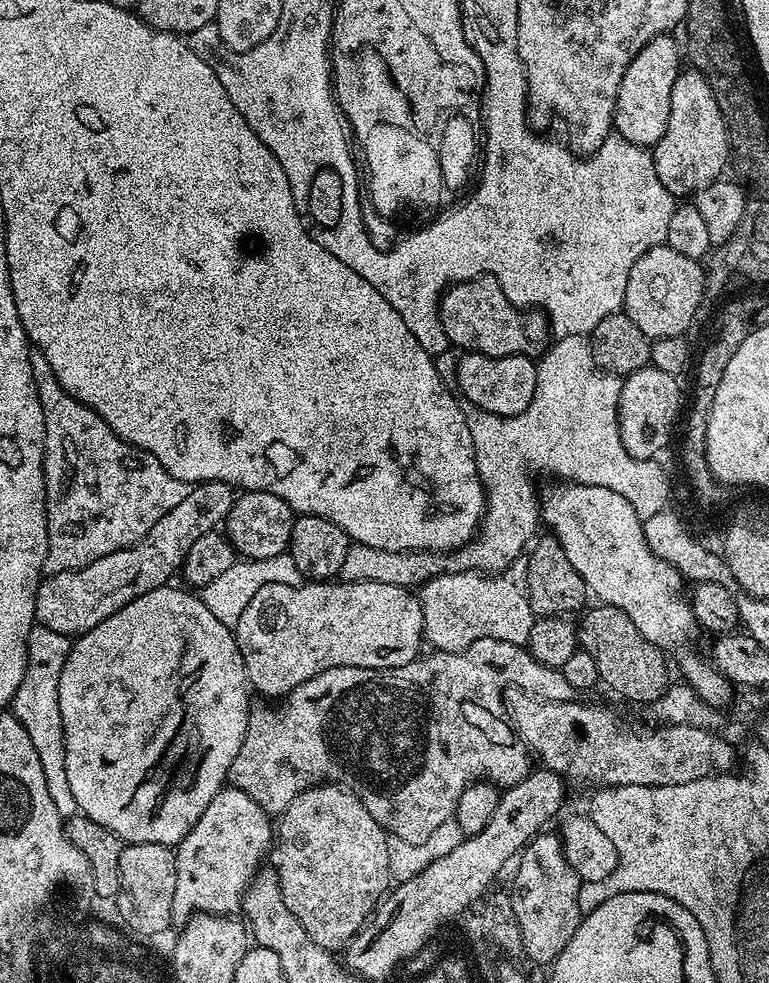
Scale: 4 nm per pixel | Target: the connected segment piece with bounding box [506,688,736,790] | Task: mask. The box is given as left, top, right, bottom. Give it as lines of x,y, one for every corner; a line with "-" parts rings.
510,688
506,693
506,712
510,717
510,723
516,730
516,735
522,741
525,748
537,761
540,760
545,769
551,769
558,775
563,776
565,781
576,784
596,784
592,786
603,786
608,790
619,790
621,788
665,788
666,786
682,786
686,782
694,782
701,780
707,776
715,776
717,774
728,774
733,771
732,768
736,764
736,752
727,744
723,735
708,733
706,730
695,728
690,725
670,724
667,726
656,726
658,728
631,728
628,724
623,724
614,713
608,708
599,708
596,704
580,704
581,702
573,702
570,700
542,700
538,696
533,696
521,689

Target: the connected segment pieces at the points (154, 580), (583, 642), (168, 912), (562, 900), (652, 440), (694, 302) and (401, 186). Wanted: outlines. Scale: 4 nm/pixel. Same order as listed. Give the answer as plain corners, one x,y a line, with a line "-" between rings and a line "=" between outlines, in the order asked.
205,480
189,490
186,498
182,498
170,514
162,514
162,518
150,526
144,539
134,546
114,550
114,554
106,554
106,558
90,562
90,566
78,572
58,572
41,579
36,595
35,623
41,628
75,638
94,630
98,622
106,622
110,614
122,610
122,606
134,602
134,598
165,587
171,581
168,579
183,569
190,546
194,546
202,534
217,531
227,520
233,499
234,489
230,485
=
597,603
595,607
589,607
580,617
585,616
578,620
578,644
598,665
600,684
613,688
618,695
636,704
652,706
670,685
665,653
650,643
638,626
634,626
634,622
613,604
=
124,844
118,858
118,894
114,907
124,919
123,927
137,932
137,937
160,936
174,924
174,882
176,853
166,844
=
548,830
541,831
539,836
524,845
515,868
516,877
512,880
510,895
522,934
523,955
529,956
536,964
551,965
562,954
566,942
574,938
580,925
582,913
578,906
578,890
582,882
576,877
570,862
566,862
559,835
552,833
551,836
=
640,368
623,377
620,386
620,401
618,402
618,422
620,423
620,437
631,457
639,460
649,460
659,457
659,452
668,444
672,436
672,427
676,424
676,415
680,412
680,383
681,381
670,374
662,374
662,370
=
668,243
659,244
642,254
626,278
623,312
630,322
651,341
684,336
696,320
700,303
706,300
706,272
701,261
678,254
=
376,120
374,130
362,134
362,144
364,160
368,163
366,179
372,184
372,192
376,192
376,208
384,216
432,216
432,212
440,212
444,204
450,203
450,194
458,194
446,182
444,172
440,172
442,166
432,148
428,148
428,138
414,138
390,128
386,120

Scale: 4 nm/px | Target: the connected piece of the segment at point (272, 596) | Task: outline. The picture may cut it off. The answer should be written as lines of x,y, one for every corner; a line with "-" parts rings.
359,580
353,584
347,582
305,582
303,584
271,584
262,586
250,602
242,610
235,626
236,641
238,650
244,659
244,669
248,675
249,685
261,692
264,698
283,698
290,690
294,690
302,682
314,678
331,668
341,668
342,666
354,666
355,668
397,668
406,666
411,660
417,659
421,655
422,637
424,635
424,619
422,618
422,606
420,597
415,591
399,588
393,584
383,584
382,582
370,582
369,580

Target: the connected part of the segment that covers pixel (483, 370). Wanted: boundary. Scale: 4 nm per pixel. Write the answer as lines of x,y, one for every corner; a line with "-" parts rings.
464,352
461,360
456,364
456,384
460,387
459,395
473,408
482,412
489,412
495,416
517,416
530,406
534,398
534,390
538,382
536,373
537,361
531,356
487,356
477,352

